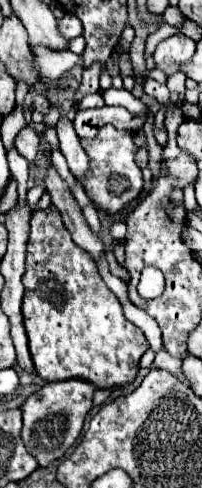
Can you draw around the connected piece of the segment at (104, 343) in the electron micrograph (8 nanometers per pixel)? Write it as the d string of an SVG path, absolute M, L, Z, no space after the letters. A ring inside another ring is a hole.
M55 205L31 215L31 235L27 241L27 269L23 275L23 285L23 323L27 329L35 371L43 381L81 377L89 379L97 387L123 387L135 379L139 371L139 359L149 349L149 343L143 331L125 319L119 299L103 283L93 257L73 241Z

